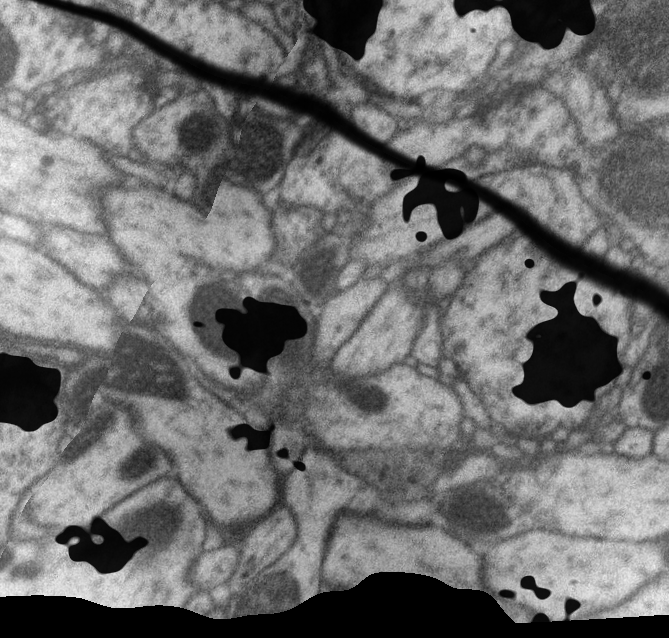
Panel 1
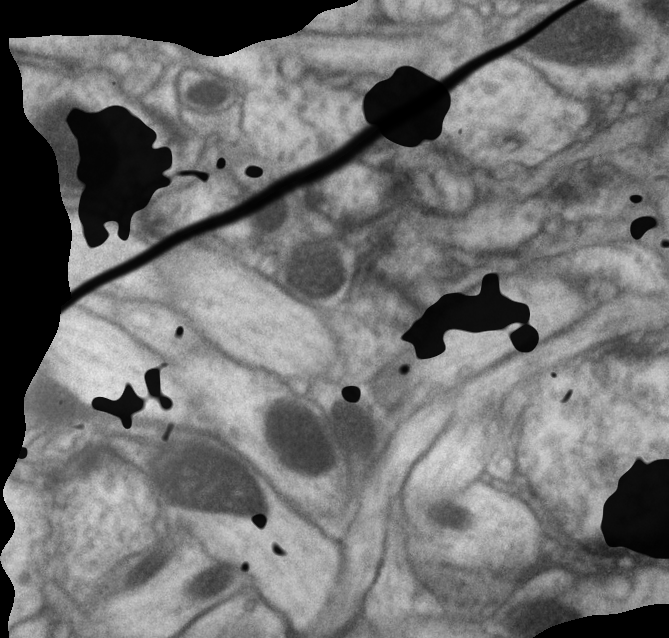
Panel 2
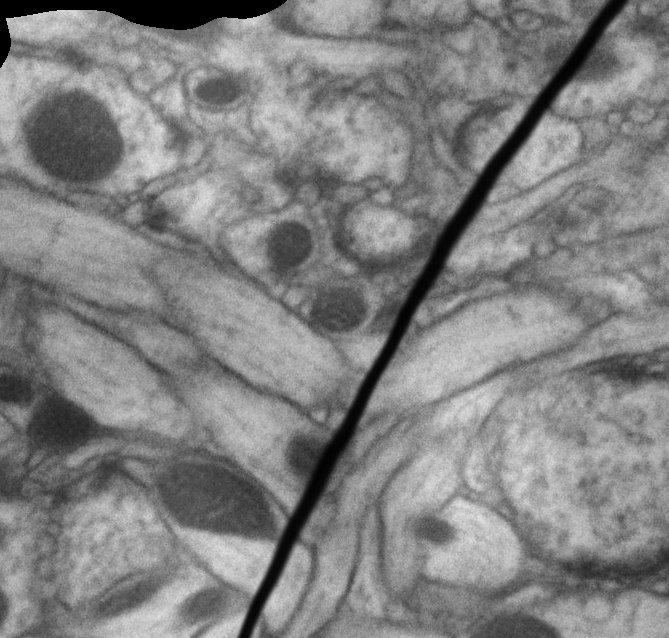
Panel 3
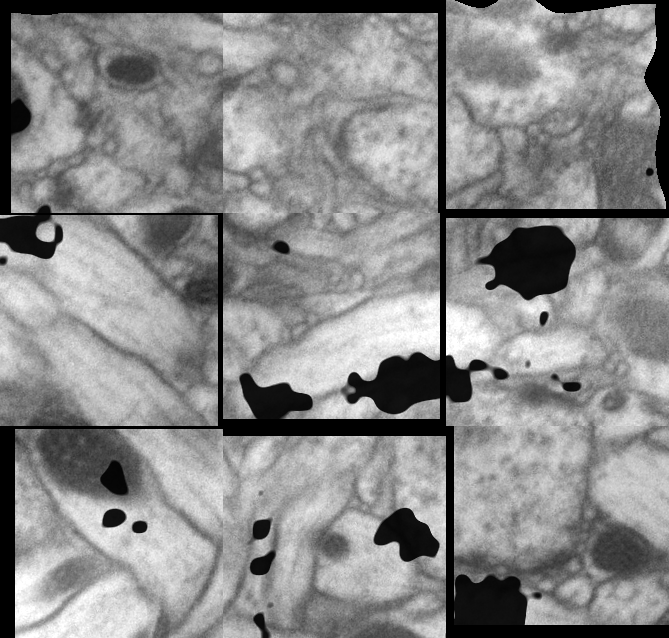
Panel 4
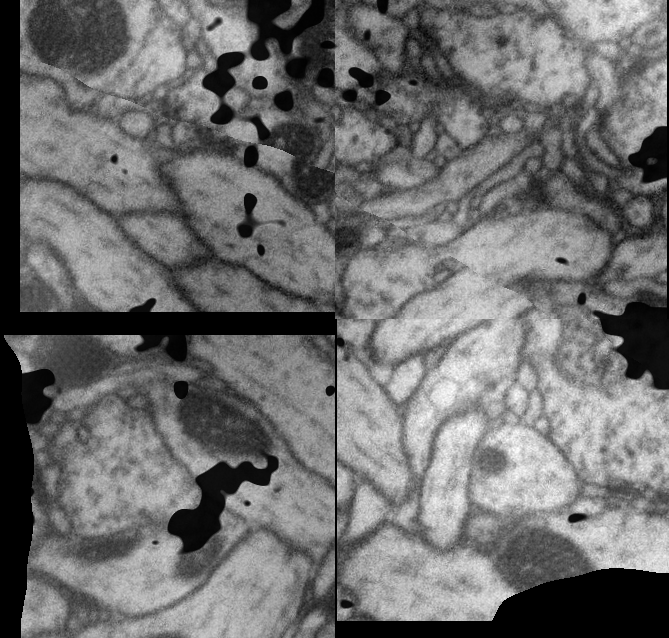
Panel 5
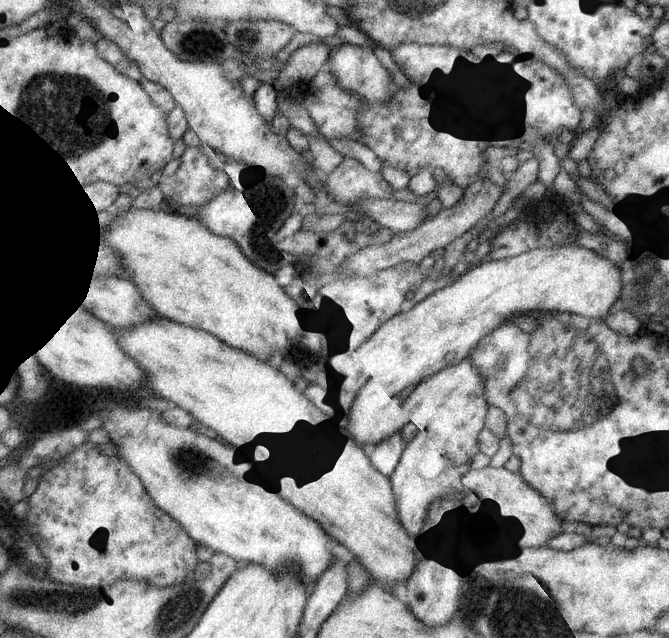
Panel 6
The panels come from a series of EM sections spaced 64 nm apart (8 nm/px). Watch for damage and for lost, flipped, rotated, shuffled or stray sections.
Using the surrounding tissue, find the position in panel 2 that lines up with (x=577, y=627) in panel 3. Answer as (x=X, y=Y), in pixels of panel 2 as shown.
(x=597, y=607)

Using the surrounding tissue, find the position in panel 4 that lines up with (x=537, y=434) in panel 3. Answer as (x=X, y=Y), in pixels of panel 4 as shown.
(x=434, y=451)

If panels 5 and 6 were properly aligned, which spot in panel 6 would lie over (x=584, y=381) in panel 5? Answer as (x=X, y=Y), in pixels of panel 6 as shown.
(x=554, y=419)

